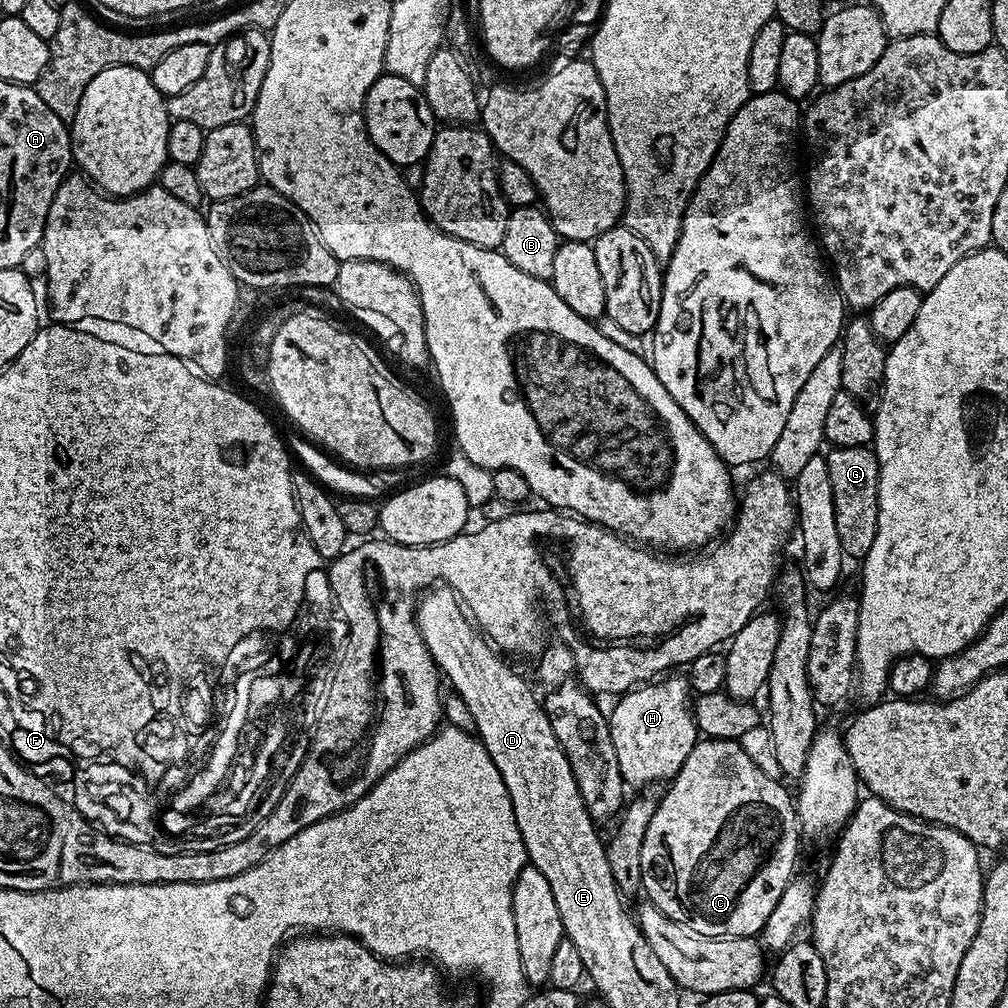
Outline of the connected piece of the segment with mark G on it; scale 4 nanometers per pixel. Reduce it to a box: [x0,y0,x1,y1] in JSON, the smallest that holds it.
[826,447,880,562]

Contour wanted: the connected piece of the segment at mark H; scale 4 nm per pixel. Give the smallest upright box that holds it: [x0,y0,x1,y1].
[607,674,698,785]

